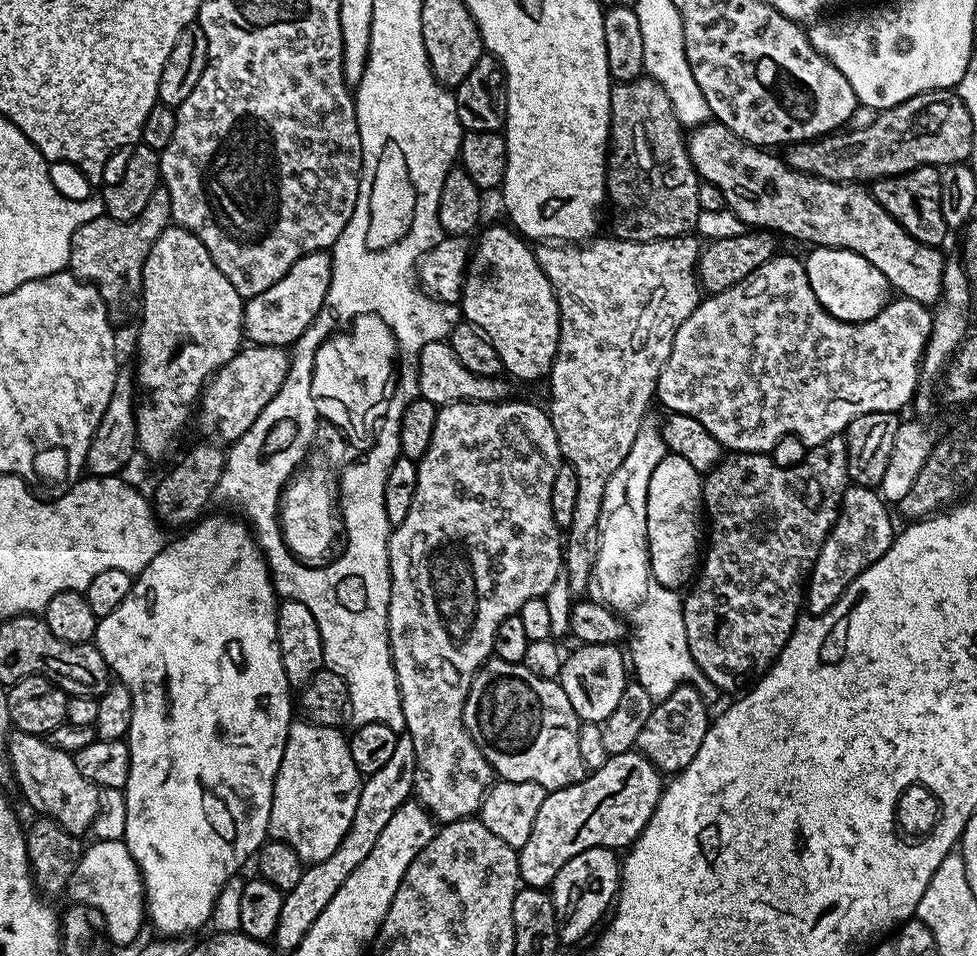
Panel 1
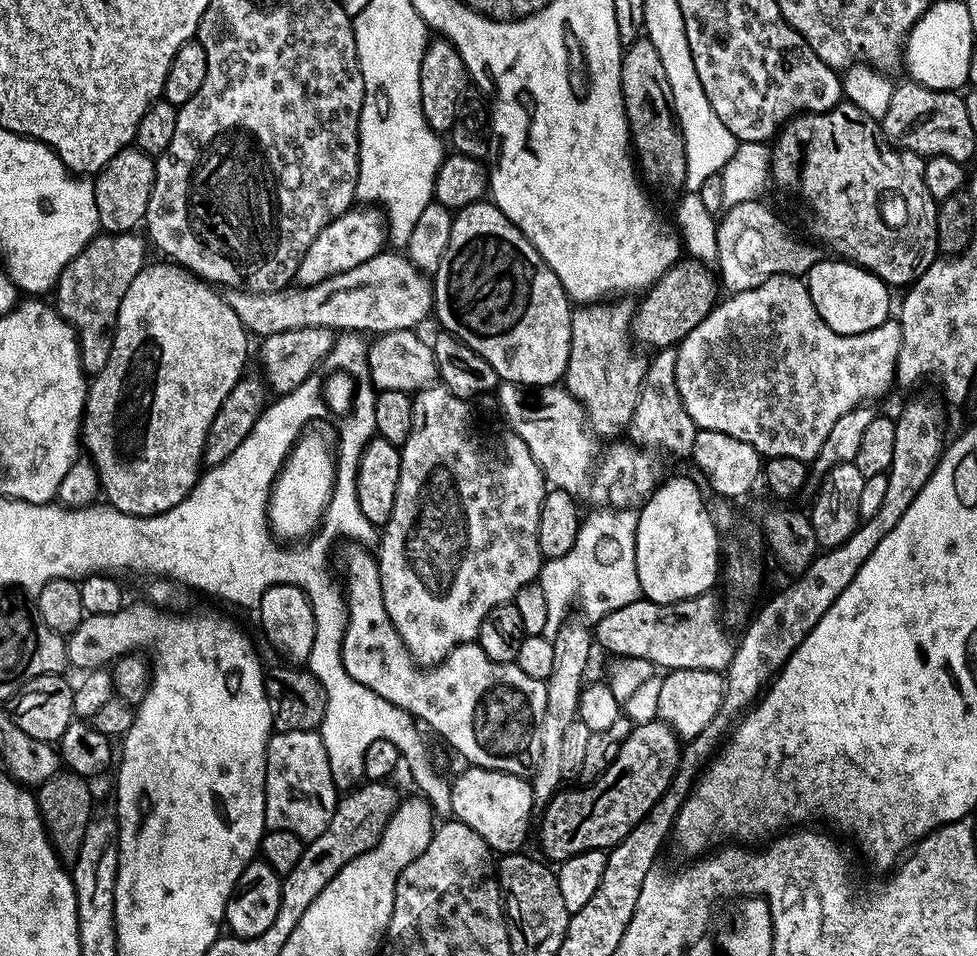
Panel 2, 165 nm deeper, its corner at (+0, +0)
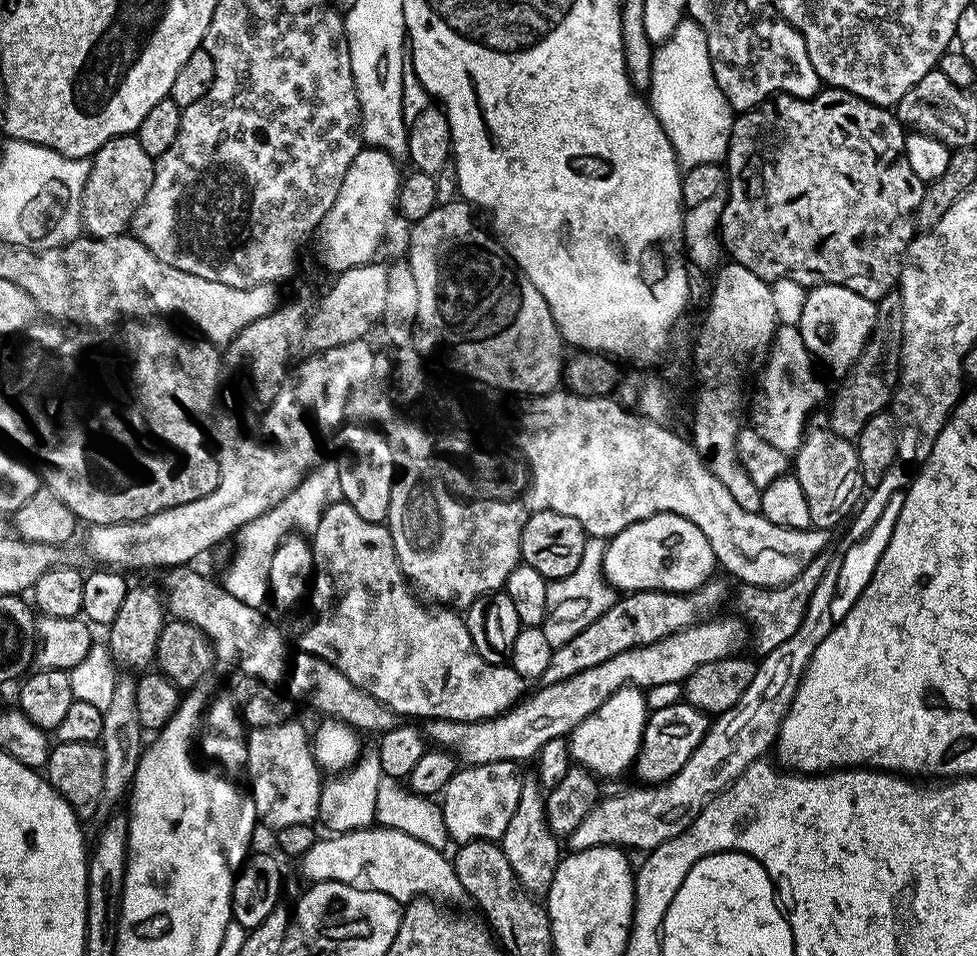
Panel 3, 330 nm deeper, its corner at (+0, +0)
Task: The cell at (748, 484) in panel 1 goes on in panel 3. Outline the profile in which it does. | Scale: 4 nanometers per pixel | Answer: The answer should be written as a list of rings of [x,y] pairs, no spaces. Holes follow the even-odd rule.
[[[893,290],[878,302],[876,329],[859,360],[851,365],[847,373],[848,385],[836,396],[832,404],[830,427],[842,438],[855,441],[862,434],[862,426],[874,418],[874,414],[885,411],[893,403],[900,386],[900,373],[904,366],[904,297]]]

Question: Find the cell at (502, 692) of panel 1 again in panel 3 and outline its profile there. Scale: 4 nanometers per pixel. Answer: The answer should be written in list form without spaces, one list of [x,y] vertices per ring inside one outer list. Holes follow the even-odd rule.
[[[335,502],[324,510],[311,533],[310,543],[313,616],[296,636],[295,647],[299,651],[309,652],[327,664],[335,664],[354,686],[385,704],[400,718],[491,720],[493,716],[504,715],[525,695],[526,682],[511,666],[507,663],[491,664],[476,653],[459,611],[447,606],[429,606],[418,599],[417,593],[404,579],[392,536],[384,524],[366,522],[366,518],[358,518],[349,504]]]

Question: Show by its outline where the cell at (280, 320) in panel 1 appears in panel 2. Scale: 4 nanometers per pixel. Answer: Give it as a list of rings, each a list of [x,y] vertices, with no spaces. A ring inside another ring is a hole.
[[[364,206],[361,212],[349,210],[340,215],[337,220],[330,222],[310,242],[310,250],[302,258],[302,262],[296,271],[295,283],[303,286],[317,284],[334,274],[342,274],[354,266],[362,266],[370,258],[374,258],[386,248],[386,221],[384,213],[379,207]]]

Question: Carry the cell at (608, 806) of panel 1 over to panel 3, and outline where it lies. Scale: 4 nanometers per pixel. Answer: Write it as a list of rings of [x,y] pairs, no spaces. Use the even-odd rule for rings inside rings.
[[[679,702],[680,704],[664,704],[661,708],[653,707],[648,713],[648,723],[644,726],[642,742],[636,755],[634,773],[641,785],[660,784],[668,780],[682,766],[686,766],[686,758],[698,750],[702,738],[710,727],[709,713],[698,710],[692,704]]]

